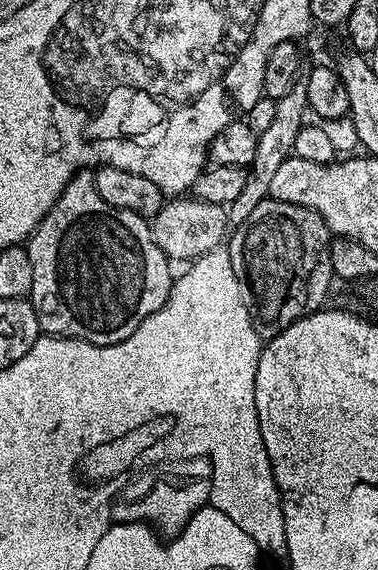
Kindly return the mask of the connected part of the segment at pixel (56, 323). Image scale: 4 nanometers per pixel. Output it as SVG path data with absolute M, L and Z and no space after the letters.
M90 169L76 172L68 181L68 185L64 185L64 189L52 205L52 209L48 209L48 213L42 218L40 225L30 235L28 242L25 244L25 249L32 261L32 289L28 298L38 318L38 326L45 334L56 335L59 339L83 339L101 347L124 341L124 337L132 334L140 325L140 321L152 317L152 313L156 313L156 309L164 306L170 296L170 289L174 285L174 280L168 275L169 261L165 253L156 245L156 241L150 232L149 222L140 218L136 213L116 209L112 205L108 205L108 201L104 201L104 197L100 197L100 193L96 193L94 171Z

